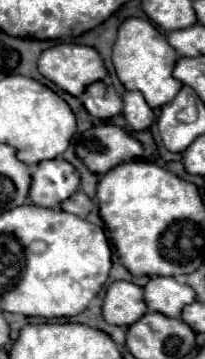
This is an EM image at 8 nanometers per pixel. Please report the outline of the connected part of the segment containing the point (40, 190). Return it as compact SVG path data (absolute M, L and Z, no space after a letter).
M53 158L37 164L29 198L37 206L57 208L79 190L79 172L65 158Z

